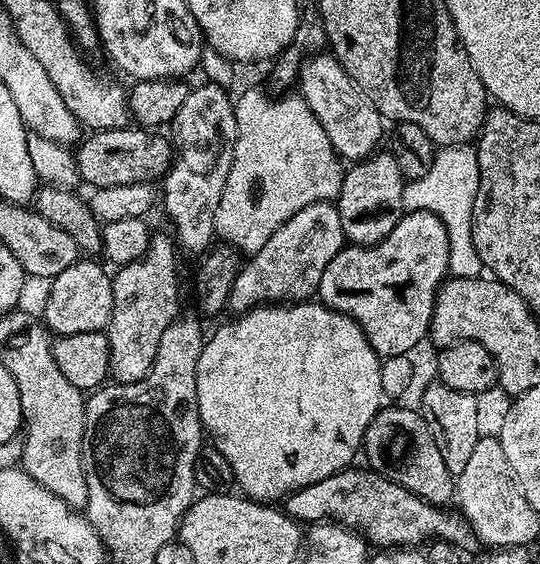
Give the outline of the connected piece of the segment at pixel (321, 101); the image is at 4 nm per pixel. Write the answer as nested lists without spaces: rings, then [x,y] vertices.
[[[328,53],[325,54],[313,58],[308,57],[300,65],[299,77],[297,79],[298,85],[301,84],[299,94],[307,103],[308,108],[315,115],[321,126],[325,128],[330,144],[340,159],[344,161],[349,160],[348,162],[362,161],[370,157],[380,147],[378,144],[383,136],[385,120],[363,96],[359,95],[356,91],[350,90],[351,92],[349,92],[345,89],[345,84],[347,86],[350,83],[348,74],[346,74],[335,56]]]

